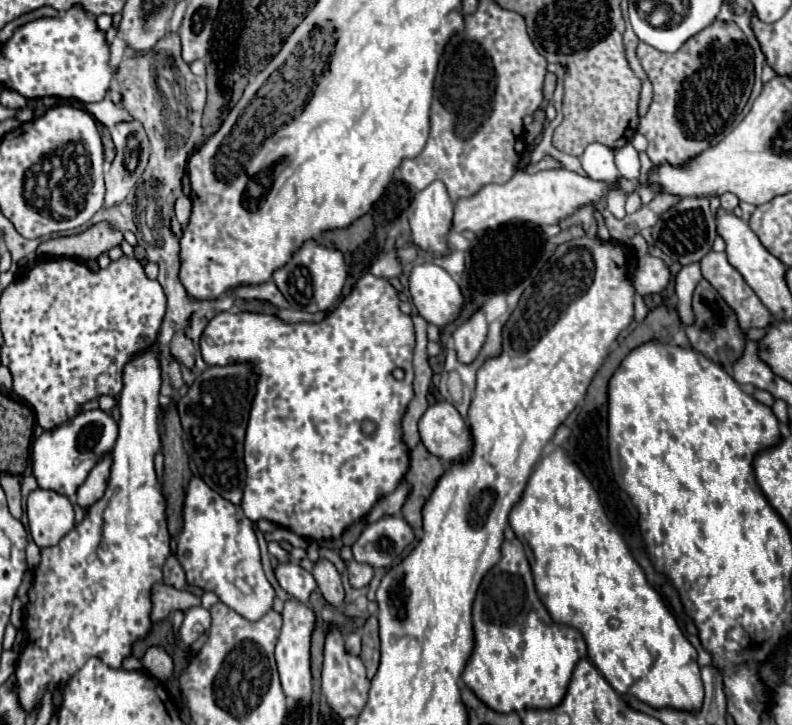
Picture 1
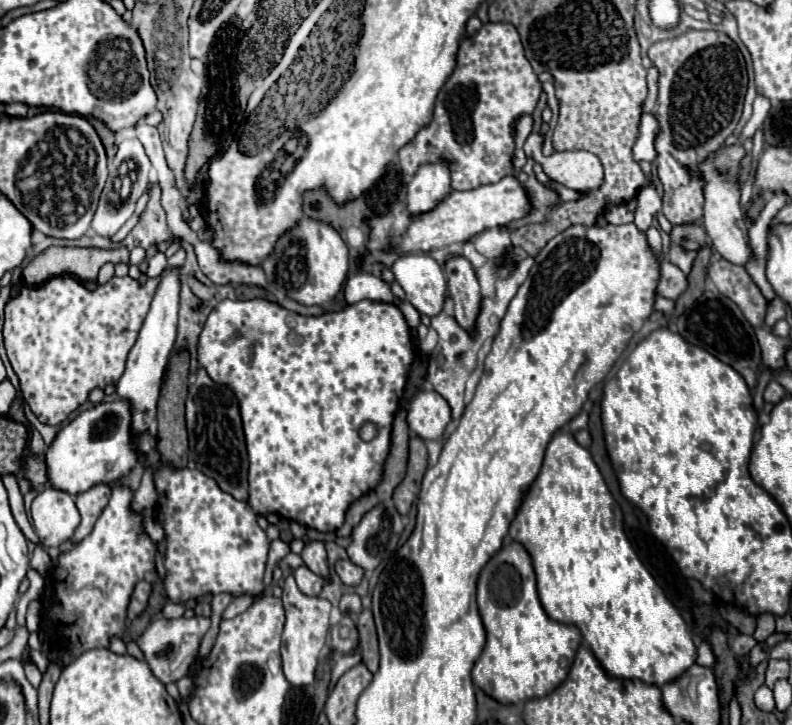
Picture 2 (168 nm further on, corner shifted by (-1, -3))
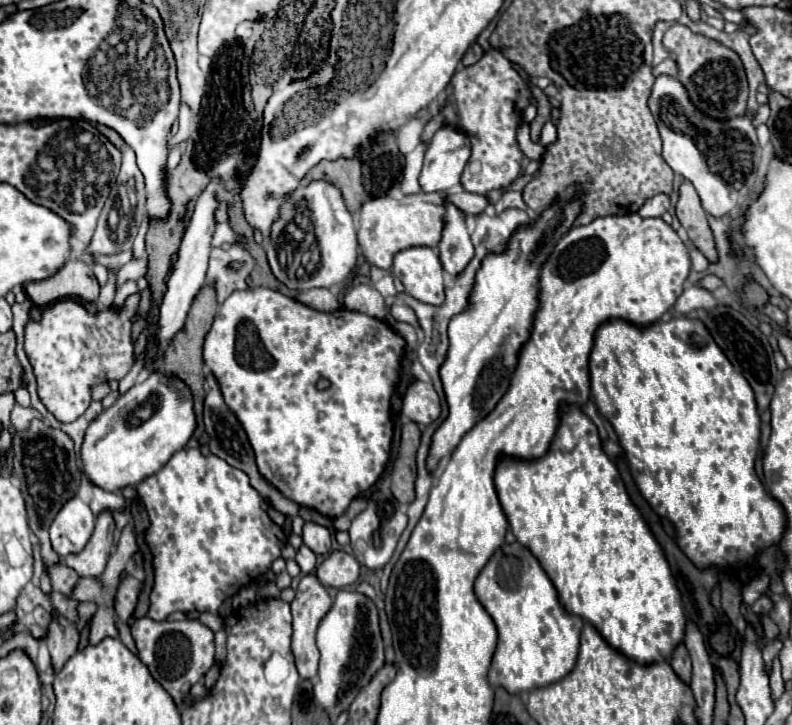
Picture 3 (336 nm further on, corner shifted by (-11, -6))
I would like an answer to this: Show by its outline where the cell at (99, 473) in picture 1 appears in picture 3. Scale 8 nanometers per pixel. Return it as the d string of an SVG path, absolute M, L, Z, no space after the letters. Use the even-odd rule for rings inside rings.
M108 511L100 513L96 519L96 529L88 545L78 555L64 557L64 565L74 569L78 577L100 577L108 557L112 553L112 535L114 535L114 519Z

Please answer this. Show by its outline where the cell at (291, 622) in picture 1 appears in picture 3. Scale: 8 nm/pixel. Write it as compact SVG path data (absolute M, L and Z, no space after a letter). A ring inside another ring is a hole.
M310 573L300 579L300 585L296 589L296 597L290 603L290 607L292 607L292 627L294 627L292 653L296 659L296 669L302 679L314 679L318 673L318 661L320 661L320 653L316 647L316 627L322 621L324 613L328 613L328 609L332 607L332 599L328 595L328 589L324 585L320 585L318 577L314 573Z

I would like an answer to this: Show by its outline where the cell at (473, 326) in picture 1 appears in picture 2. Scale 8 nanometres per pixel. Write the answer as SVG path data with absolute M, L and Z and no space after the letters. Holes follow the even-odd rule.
M458 256L448 260L444 270L448 274L448 294L454 300L454 318L458 326L466 326L466 330L470 330L478 320L478 310L482 308L484 298L472 264Z

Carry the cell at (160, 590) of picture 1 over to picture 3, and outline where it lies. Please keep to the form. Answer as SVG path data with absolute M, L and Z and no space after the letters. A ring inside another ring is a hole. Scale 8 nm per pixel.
M132 575L124 577L120 581L120 587L118 587L118 593L116 593L116 599L114 599L114 611L116 611L116 617L118 617L118 623L116 623L118 637L132 653L136 653L136 649L134 649L134 639L130 635L130 629L128 629L128 619L134 613L138 593L140 593L140 585L142 583L136 577L132 577Z

